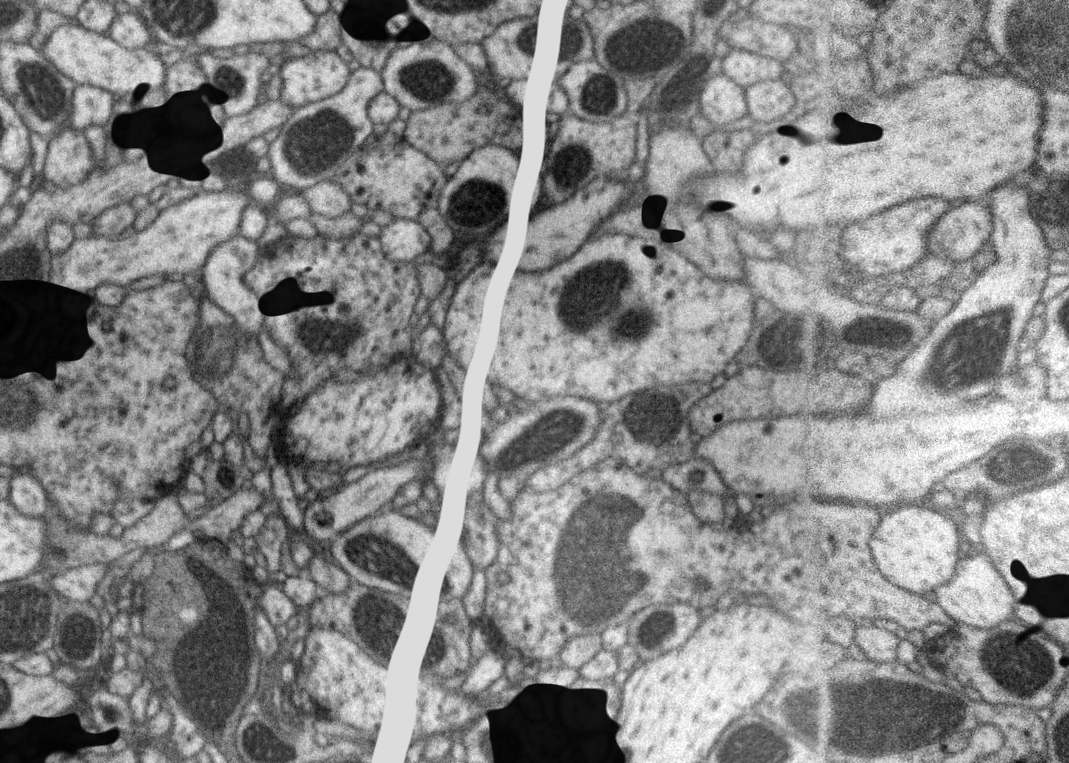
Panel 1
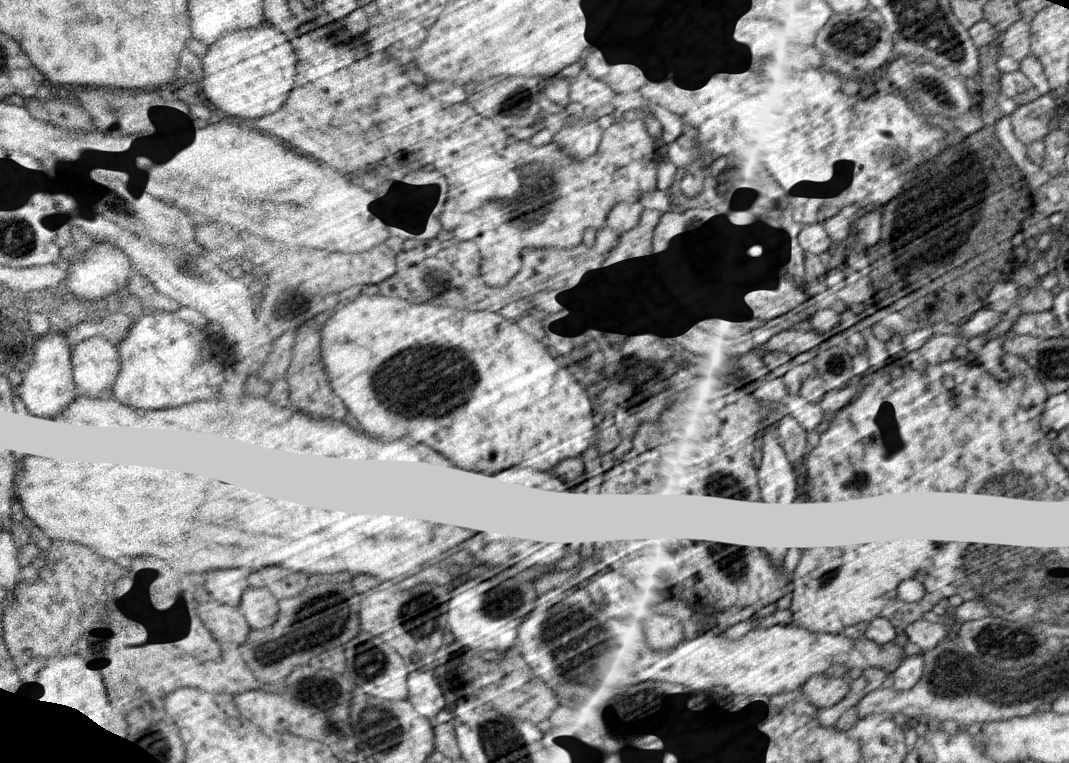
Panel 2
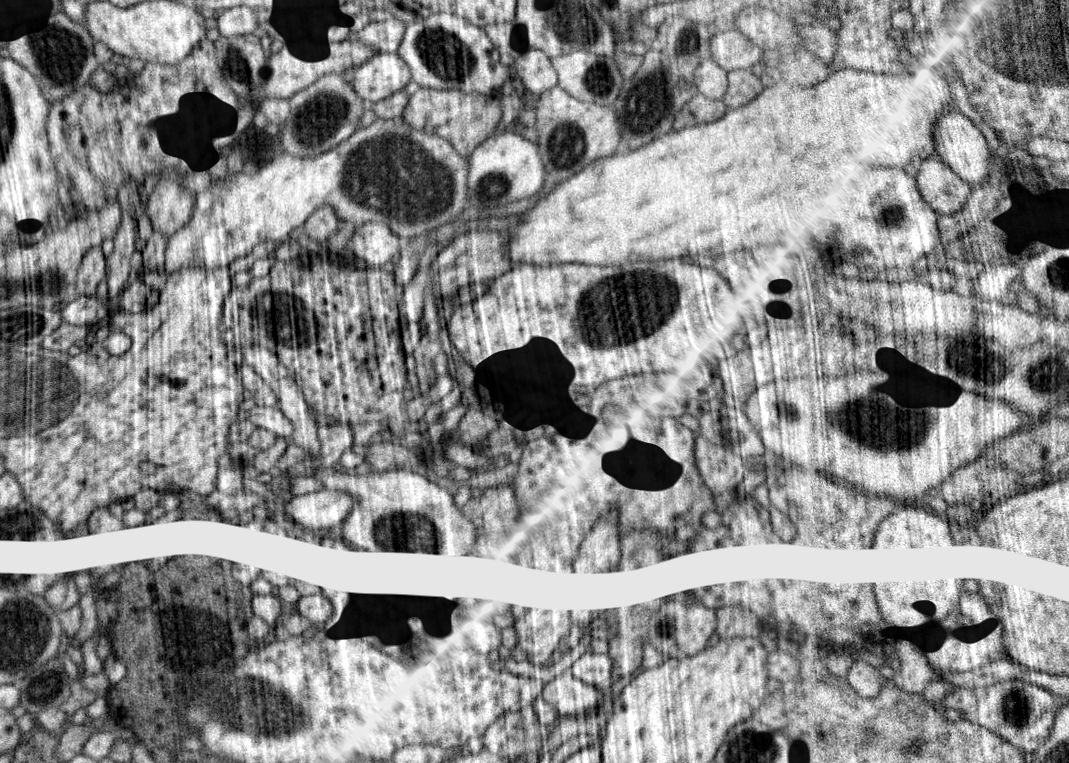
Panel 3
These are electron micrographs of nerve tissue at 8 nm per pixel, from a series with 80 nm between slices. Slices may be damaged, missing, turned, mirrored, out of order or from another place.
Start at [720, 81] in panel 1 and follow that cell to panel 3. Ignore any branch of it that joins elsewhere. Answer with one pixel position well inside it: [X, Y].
[710, 78]

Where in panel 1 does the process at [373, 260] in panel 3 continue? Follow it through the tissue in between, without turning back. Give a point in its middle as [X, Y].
[404, 241]

